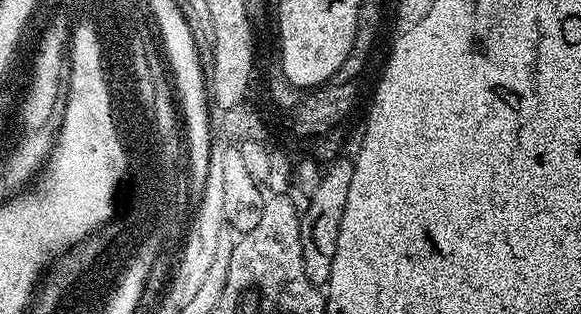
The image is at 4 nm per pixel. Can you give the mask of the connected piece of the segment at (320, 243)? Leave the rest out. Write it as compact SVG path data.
M340 158L321 173L321 181L315 194L311 194L307 210L301 213L301 245L303 246L303 270L312 284L328 285L331 278L331 262L335 262L335 242L339 242L339 222L343 222L343 210L347 206L347 189L351 187L353 163Z

